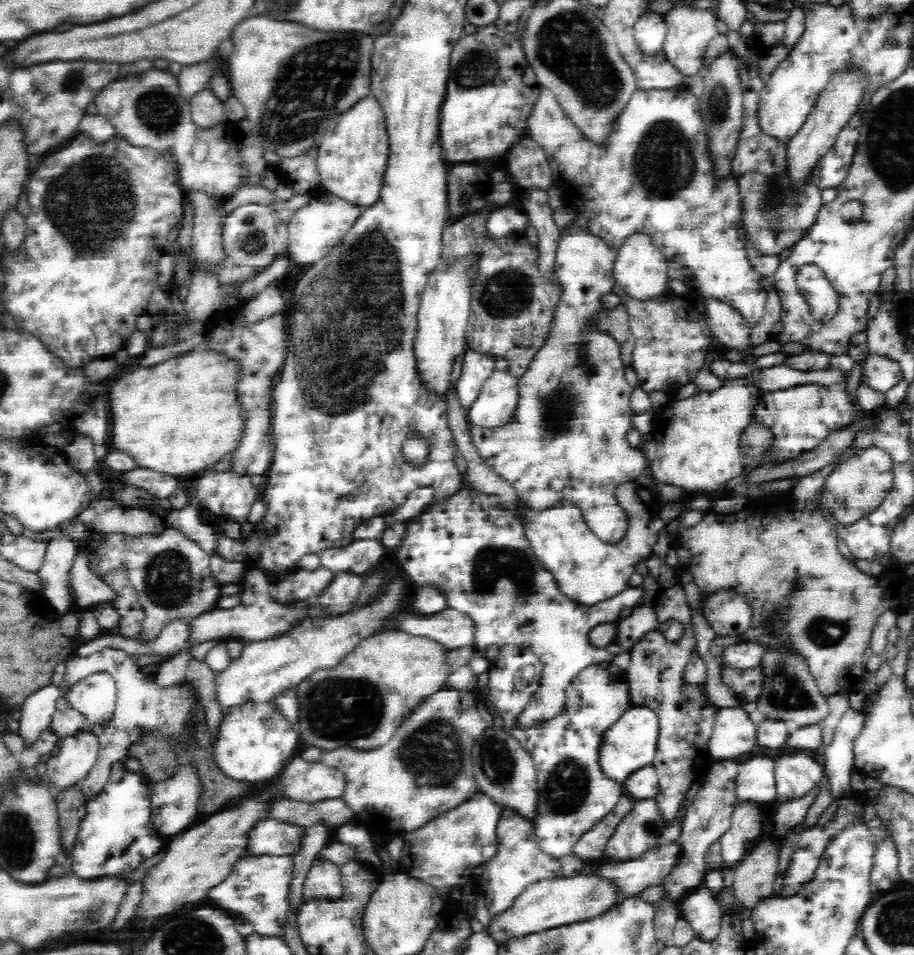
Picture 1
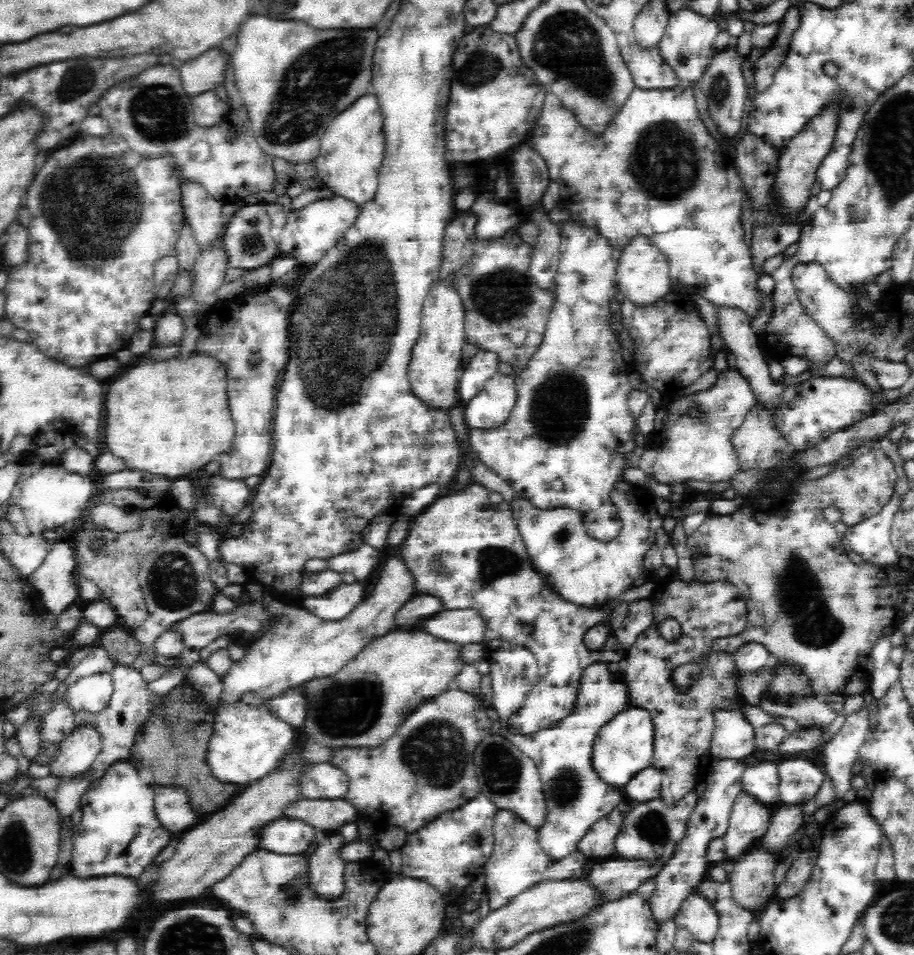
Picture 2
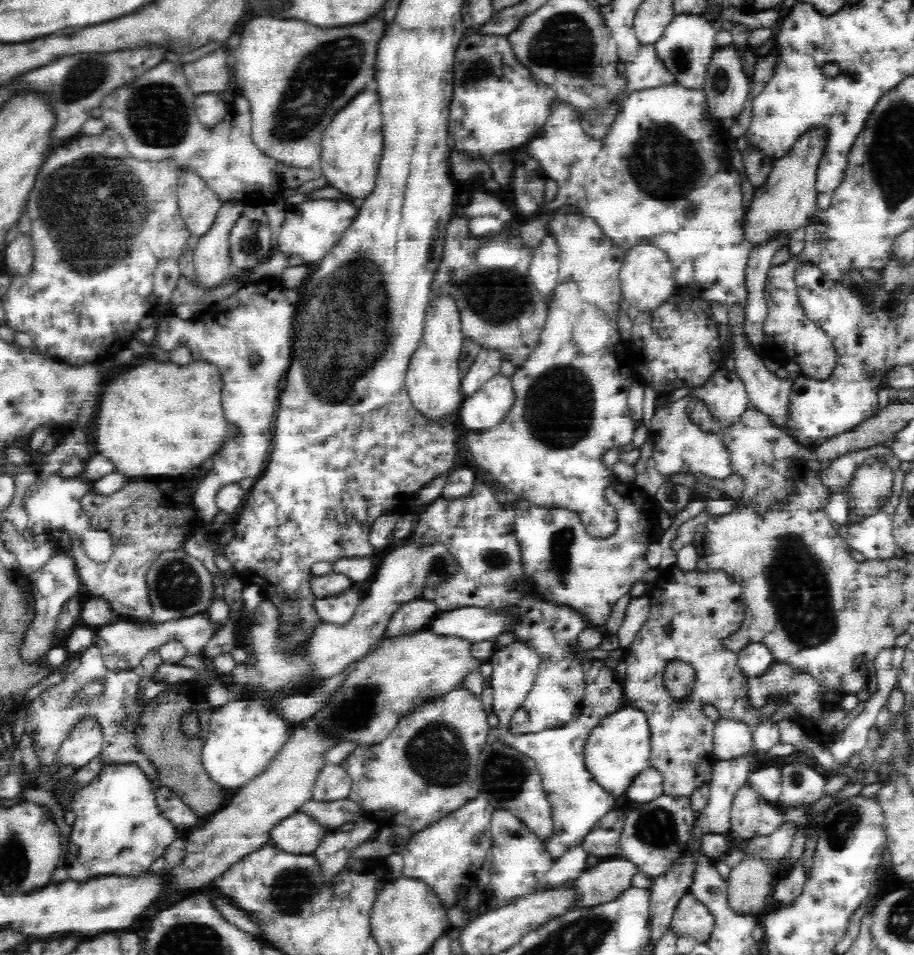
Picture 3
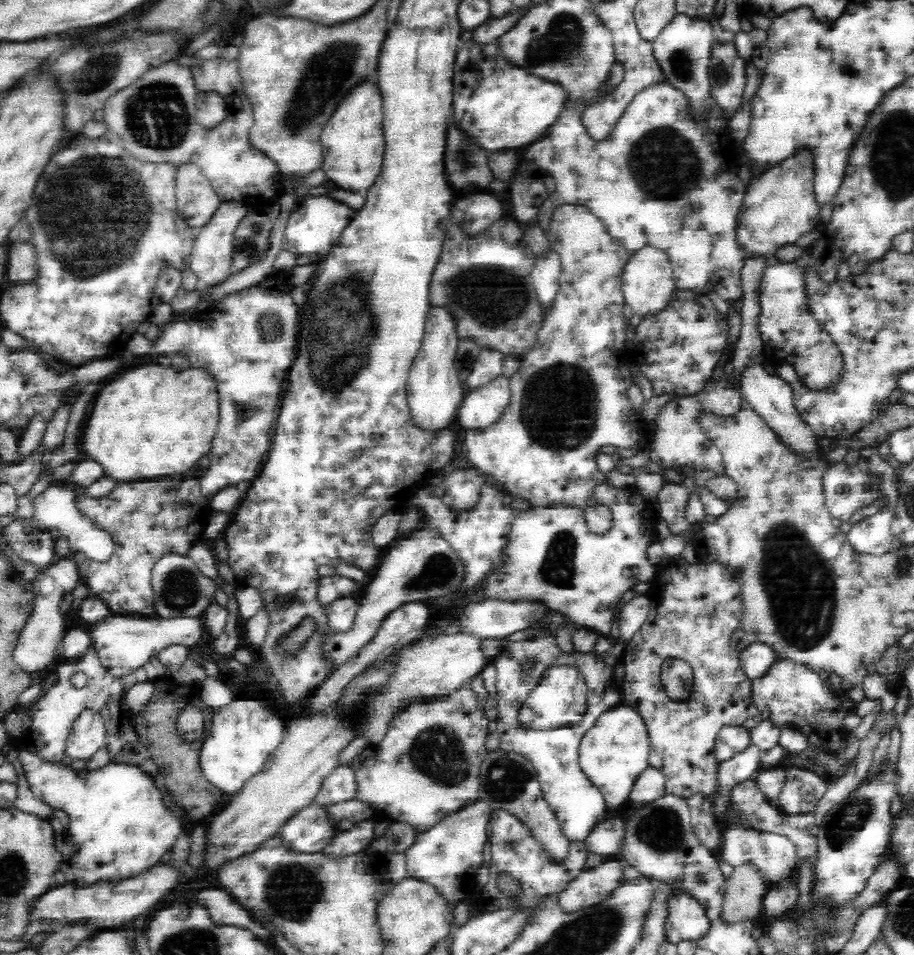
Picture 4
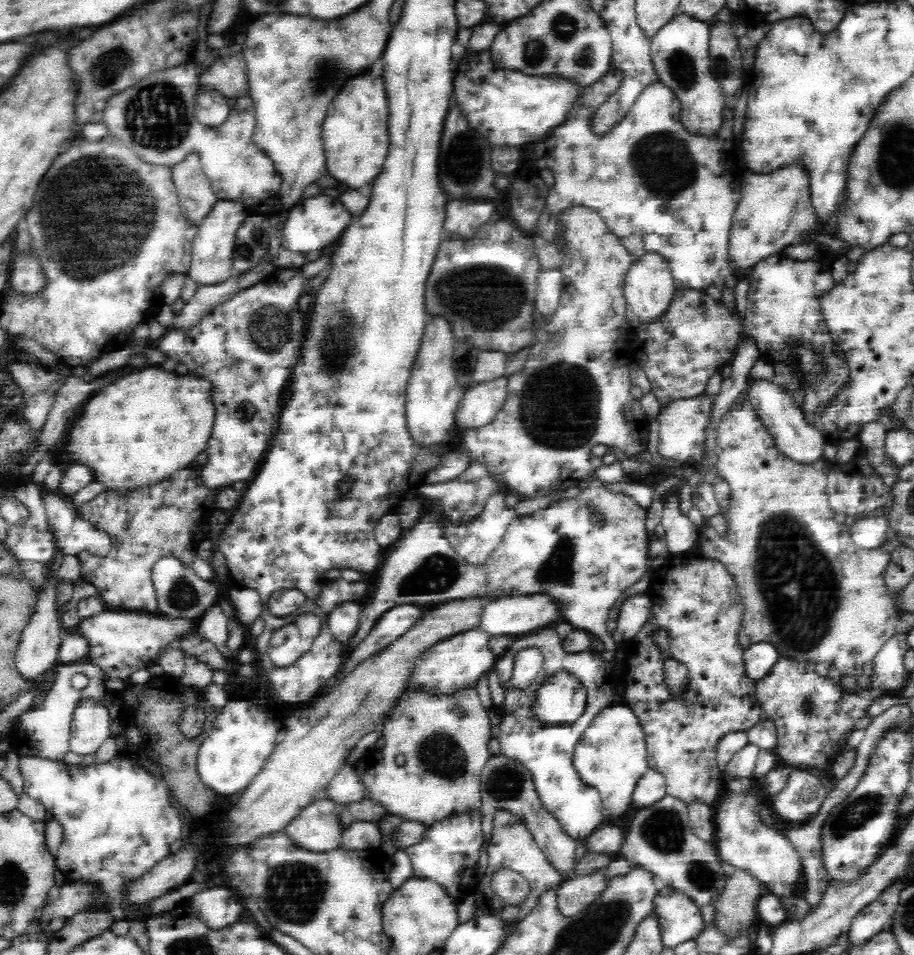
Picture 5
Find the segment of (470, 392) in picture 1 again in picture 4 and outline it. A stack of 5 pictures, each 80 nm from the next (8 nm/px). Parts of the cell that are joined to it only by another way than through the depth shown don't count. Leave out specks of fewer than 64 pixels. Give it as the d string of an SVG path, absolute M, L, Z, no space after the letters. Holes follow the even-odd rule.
M481 349L468 378L463 382L466 392L472 392L477 387L484 386L484 384L488 384L488 381L502 375L504 359L506 359L506 356L501 352L492 349Z

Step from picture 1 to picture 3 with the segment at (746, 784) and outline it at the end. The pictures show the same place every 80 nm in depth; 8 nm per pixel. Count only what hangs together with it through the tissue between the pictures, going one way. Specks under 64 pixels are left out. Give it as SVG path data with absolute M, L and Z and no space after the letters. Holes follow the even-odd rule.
M756 766L747 774L747 784L760 799L775 802L780 797L782 780L778 766Z

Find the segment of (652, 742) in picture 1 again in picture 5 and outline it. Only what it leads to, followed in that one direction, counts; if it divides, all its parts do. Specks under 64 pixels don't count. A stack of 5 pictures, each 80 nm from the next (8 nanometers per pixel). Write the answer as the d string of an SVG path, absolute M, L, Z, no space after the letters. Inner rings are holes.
M621 702L604 708L576 743L572 761L583 782L600 794L606 822L626 814L638 779L649 769L646 735L638 716Z

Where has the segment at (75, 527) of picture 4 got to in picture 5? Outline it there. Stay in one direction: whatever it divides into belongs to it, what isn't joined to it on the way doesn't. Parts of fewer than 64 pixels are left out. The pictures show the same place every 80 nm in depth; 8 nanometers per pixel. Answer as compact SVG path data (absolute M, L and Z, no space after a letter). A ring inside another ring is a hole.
M42 490L41 504L43 504L45 519L50 526L51 532L55 535L58 547L62 548L64 556L77 556L80 552L87 552L90 556L96 558L104 558L108 556L108 552L112 550L112 539L110 535L104 531L100 531L79 515L72 496L60 492L60 490L48 491Z

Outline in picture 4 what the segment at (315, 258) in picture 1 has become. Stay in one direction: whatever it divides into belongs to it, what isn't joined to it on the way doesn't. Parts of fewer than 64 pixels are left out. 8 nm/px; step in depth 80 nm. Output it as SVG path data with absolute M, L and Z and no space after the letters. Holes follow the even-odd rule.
M310 196L300 199L288 217L282 238L282 250L294 254L297 258L310 256L314 262L319 263L332 247L337 246L342 232L352 222L356 213L350 206L326 196Z

